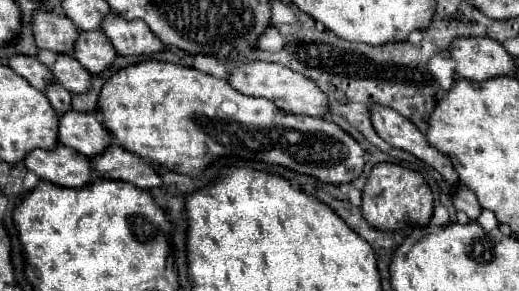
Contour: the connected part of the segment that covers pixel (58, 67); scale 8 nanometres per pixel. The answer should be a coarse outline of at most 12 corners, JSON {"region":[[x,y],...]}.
{"region":[[59,54],[55,80],[73,94],[91,90],[91,74],[73,56]]}

